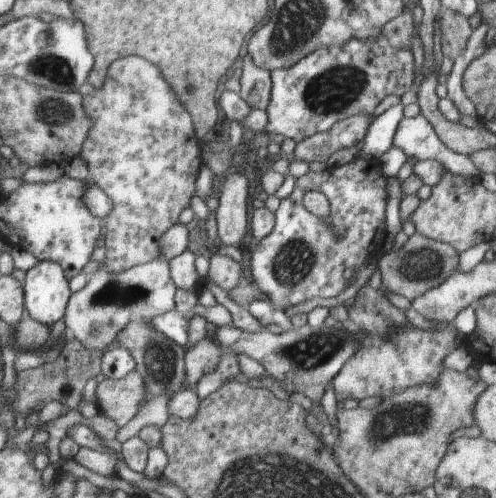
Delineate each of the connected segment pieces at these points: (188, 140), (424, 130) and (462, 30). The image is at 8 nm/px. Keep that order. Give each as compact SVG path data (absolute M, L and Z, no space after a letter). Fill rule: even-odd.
M130 56L130 58L122 58L122 60L114 62L114 66L110 66L110 70L108 70L108 78L106 78L104 86L95 89L90 95L84 95L83 105L85 111L93 118L93 127L89 132L89 137L81 146L81 153L79 156L88 164L89 180L98 185L106 193L106 196L110 198L113 204L112 212L110 212L105 219L102 219L102 222L104 222L104 225L106 226L106 254L101 266L106 267L107 271L121 273L133 266L146 264L160 256L161 249L159 248L159 240L161 239L161 236L172 225L175 225L178 222L180 212L189 206L192 195L196 194L196 181L199 170L203 164L202 154L200 153L197 144L198 138L195 136L190 113L183 107L183 104L177 98L177 94L170 90L170 86L168 86L168 92L166 92L166 82L160 80L158 68L156 68L154 64L150 64L150 62L146 62L144 58L138 58L138 56L134 58L134 56Z
M421 114L413 119L403 117L398 123L392 144L402 149L408 161L413 159L422 165L427 161L438 161L455 175L478 178L480 170L469 156L450 150L438 138L430 122Z
M444 10L441 18L441 49L451 59L458 58L458 55L465 49L465 44L473 33L469 19L463 14Z

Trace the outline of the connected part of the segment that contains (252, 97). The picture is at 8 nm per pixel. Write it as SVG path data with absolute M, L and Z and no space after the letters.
M248 53L243 59L241 68L240 98L247 102L252 109L266 111L271 97L271 72L255 67L252 57Z

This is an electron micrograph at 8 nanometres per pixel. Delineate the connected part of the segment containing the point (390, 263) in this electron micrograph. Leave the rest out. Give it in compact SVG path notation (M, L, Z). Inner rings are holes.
M414 233L406 244L392 252L382 252L378 267L381 272L382 286L395 294L405 296L410 301L422 296L433 286L440 286L459 265L459 254L449 244L435 241Z

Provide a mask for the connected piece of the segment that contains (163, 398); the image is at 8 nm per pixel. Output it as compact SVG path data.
M161 395L144 402L138 412L128 421L128 424L119 428L116 440L120 444L124 444L138 436L139 432L148 425L161 429L168 420L167 398L167 395Z

